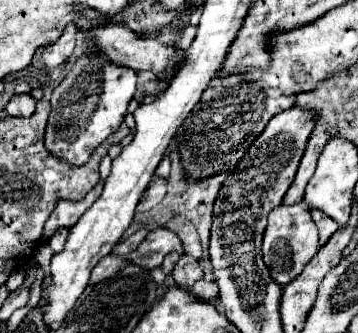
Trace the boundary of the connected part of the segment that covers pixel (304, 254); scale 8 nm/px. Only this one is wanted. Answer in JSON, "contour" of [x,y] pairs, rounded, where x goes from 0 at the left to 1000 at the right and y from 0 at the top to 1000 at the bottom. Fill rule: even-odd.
{"contour":[[[846,604],[824,616],[779,616],[751,640],[751,670],[735,706],[735,784],[768,850],[802,856],[807,844],[818,844],[885,754],[891,706],[880,664],[869,664],[863,622]]]}

